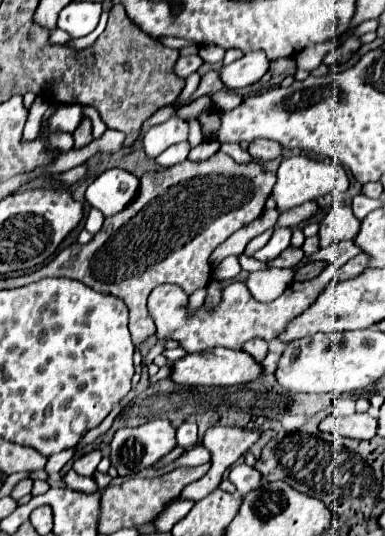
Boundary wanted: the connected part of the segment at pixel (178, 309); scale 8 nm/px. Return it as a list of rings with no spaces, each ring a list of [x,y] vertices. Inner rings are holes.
[[[358,254],[352,260],[348,260],[344,266],[336,268],[336,274],[334,274],[334,268],[328,266],[326,270],[322,270],[320,276],[316,276],[312,280],[292,282],[284,290],[282,296],[278,296],[276,300],[266,302],[266,304],[258,302],[250,294],[250,290],[246,288],[244,282],[232,282],[222,288],[222,300],[216,308],[208,308],[206,304],[202,304],[196,312],[188,310],[188,296],[178,286],[162,284],[152,290],[148,308],[156,322],[158,340],[176,340],[186,352],[202,352],[202,350],[218,348],[218,346],[240,350],[240,346],[252,338],[264,338],[266,342],[272,342],[280,334],[280,330],[284,330],[284,326],[292,318],[302,314],[302,310],[306,310],[318,298],[318,294],[326,288],[326,284],[324,284],[326,274],[332,274],[332,278],[336,276],[340,280],[350,280],[350,278],[356,278],[358,274],[362,274],[366,270],[366,266],[368,266],[366,254]]]

